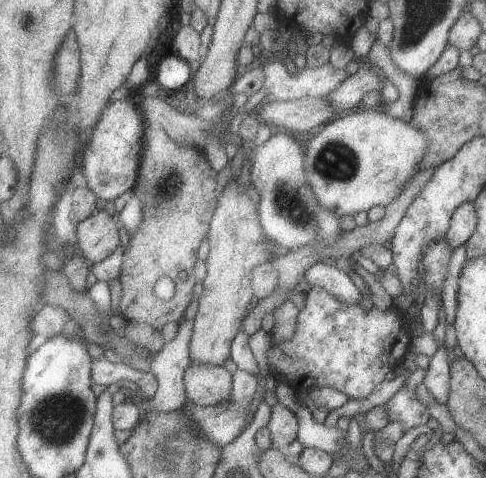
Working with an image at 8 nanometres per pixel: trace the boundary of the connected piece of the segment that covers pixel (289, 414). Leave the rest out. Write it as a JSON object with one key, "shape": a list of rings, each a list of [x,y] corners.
{"shape":[[[276,404],[272,408],[272,416],[268,423],[272,447],[287,447],[298,438],[298,419],[293,410]]]}

